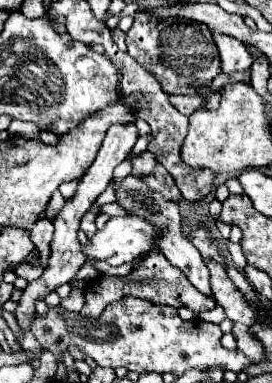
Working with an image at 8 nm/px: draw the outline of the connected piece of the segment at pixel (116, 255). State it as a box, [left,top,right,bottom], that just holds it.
[83,214,167,266]

